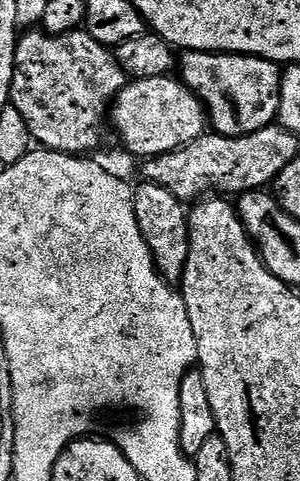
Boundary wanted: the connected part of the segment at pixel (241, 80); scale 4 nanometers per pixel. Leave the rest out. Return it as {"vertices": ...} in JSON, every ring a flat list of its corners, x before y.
{"vertices":[[187,52,180,56,180,79,198,95,206,108,208,124,220,136,247,136,261,128,271,127,278,120,278,107,282,97,283,69,262,56,242,56,239,52]]}

